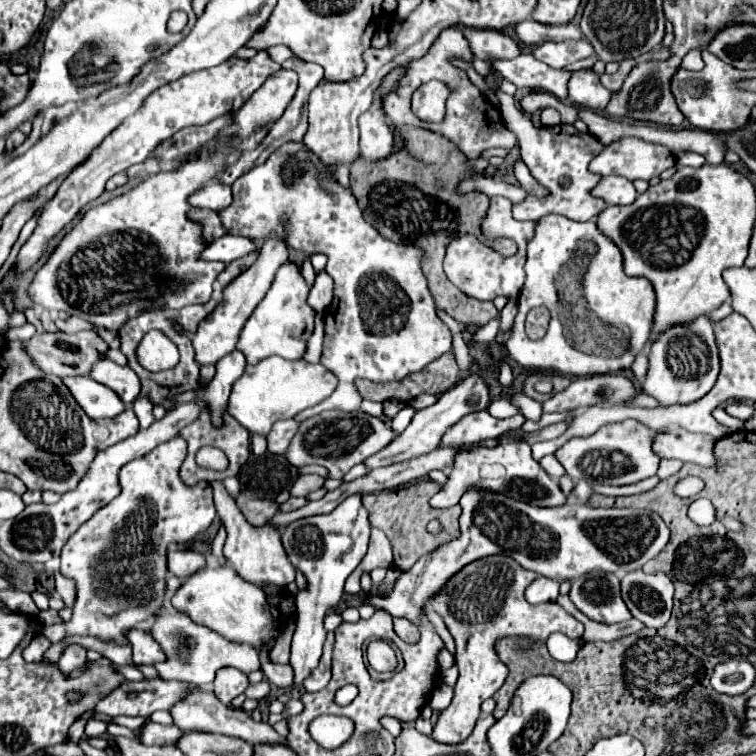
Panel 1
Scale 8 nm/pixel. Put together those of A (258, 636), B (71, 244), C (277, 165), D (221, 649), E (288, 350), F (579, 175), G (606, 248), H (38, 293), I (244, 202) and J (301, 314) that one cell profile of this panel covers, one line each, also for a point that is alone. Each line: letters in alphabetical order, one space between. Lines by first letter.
A
B H
C I
D
E J
F
G

